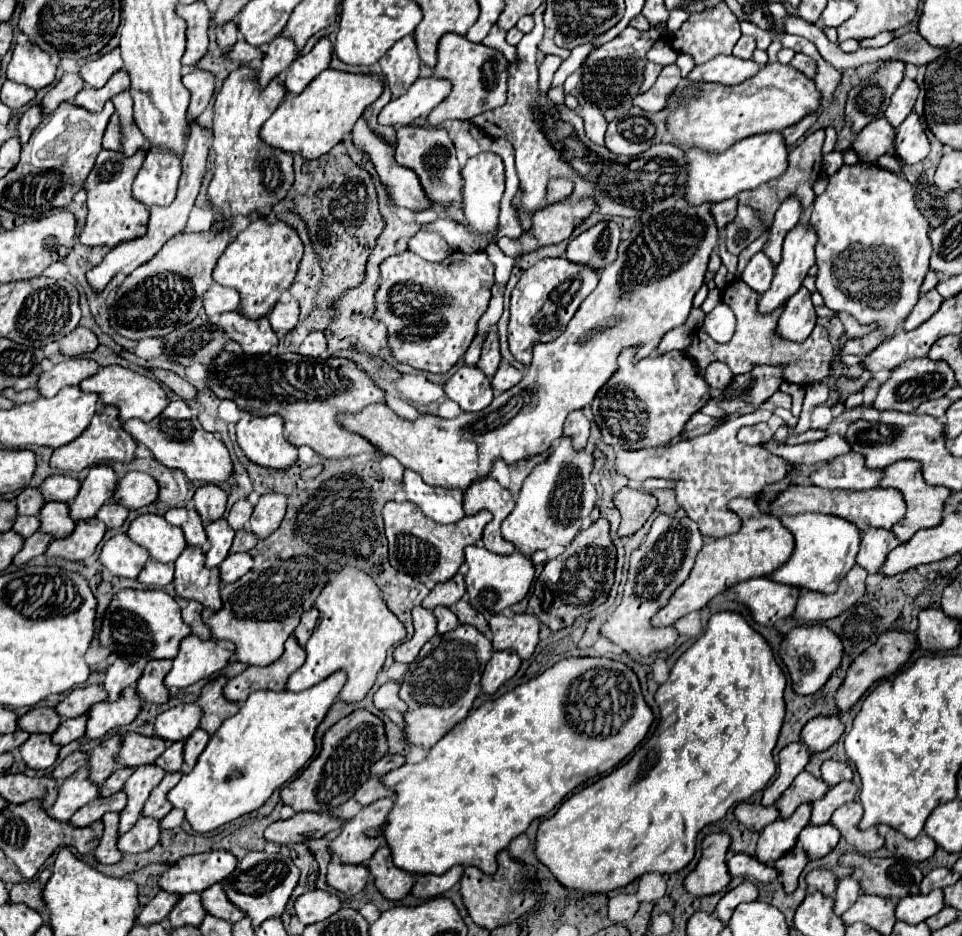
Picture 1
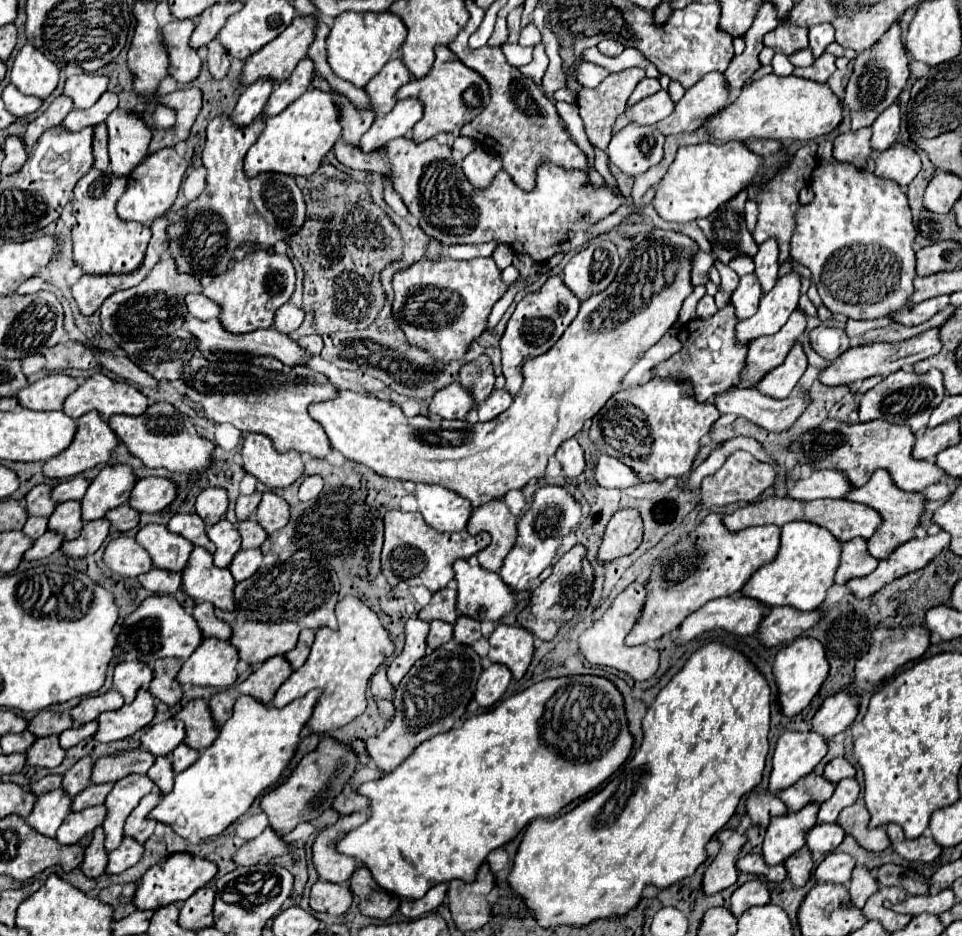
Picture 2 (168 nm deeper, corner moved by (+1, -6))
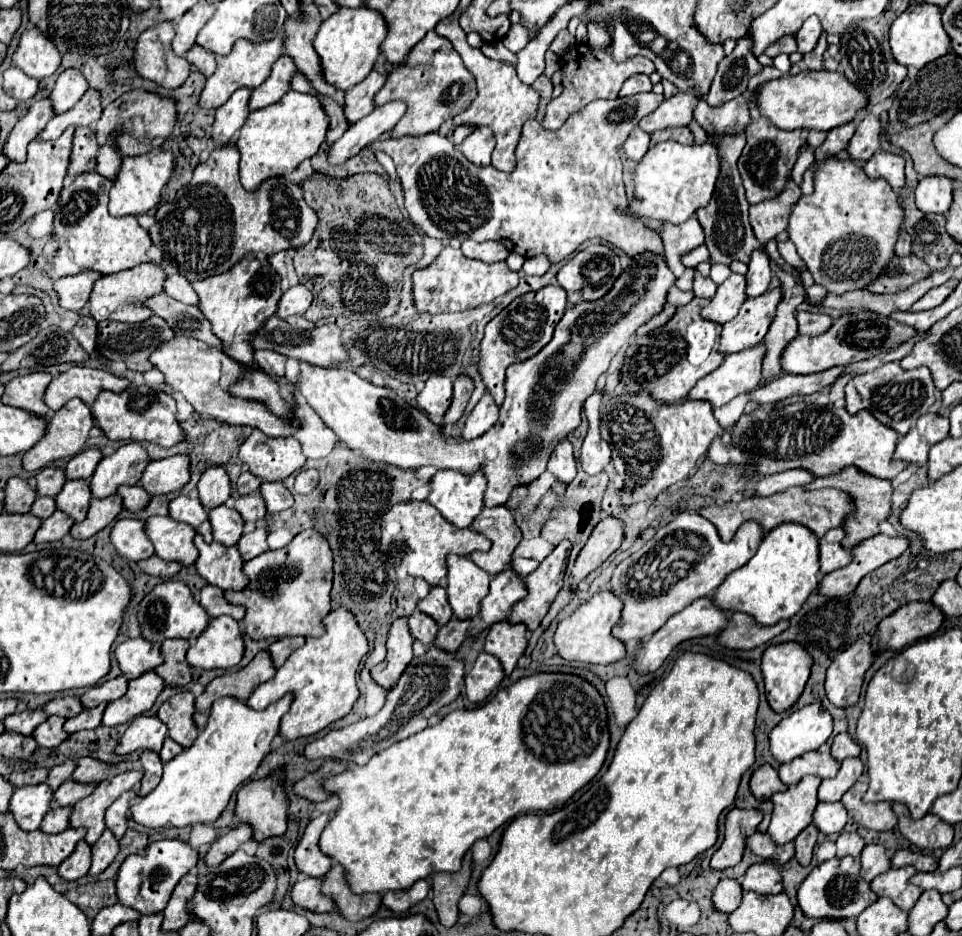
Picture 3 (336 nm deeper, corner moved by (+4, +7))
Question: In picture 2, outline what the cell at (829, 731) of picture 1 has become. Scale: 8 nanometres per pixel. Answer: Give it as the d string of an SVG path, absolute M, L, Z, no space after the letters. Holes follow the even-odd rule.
M843 688L841 694L827 698L811 720L811 732L821 734L827 742L837 734L845 732L857 716L859 700L861 698L851 696L847 688Z

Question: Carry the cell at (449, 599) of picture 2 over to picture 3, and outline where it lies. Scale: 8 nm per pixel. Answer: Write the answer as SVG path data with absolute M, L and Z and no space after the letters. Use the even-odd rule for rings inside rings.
M442 585L432 587L432 591L428 593L428 597L424 597L418 603L418 609L426 615L430 615L438 625L444 625L452 619L452 609L448 605L448 597L446 597L446 589Z

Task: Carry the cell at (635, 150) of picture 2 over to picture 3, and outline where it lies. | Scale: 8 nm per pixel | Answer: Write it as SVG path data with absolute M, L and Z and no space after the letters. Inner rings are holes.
M636 127L636 129L630 133L630 137L626 139L626 143L624 143L622 149L624 149L624 155L626 155L628 159L640 161L642 155L648 151L648 145L650 145L650 135Z

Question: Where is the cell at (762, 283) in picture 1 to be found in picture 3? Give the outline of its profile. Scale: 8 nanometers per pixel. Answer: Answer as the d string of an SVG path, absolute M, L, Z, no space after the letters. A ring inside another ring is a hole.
M732 273L722 285L718 285L716 295L700 311L700 315L708 321L724 325L736 317L736 313L744 301L746 301L746 297L744 297L744 275Z

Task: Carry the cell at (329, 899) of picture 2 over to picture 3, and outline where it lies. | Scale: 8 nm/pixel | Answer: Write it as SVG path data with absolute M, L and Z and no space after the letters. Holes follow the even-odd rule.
M308 877L304 881L298 881L290 891L292 903L296 907L314 911L314 913L332 913L332 901L328 897L320 897L320 879Z

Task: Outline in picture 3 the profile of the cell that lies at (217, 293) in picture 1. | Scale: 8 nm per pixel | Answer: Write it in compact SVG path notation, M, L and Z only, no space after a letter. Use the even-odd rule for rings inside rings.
M170 275L170 277L166 277L166 281L164 281L164 291L170 295L170 297L174 297L174 299L178 299L178 301L182 301L182 303L188 303L188 305L196 305L196 291L192 289L192 285L186 281L186 277L182 277L182 275Z

